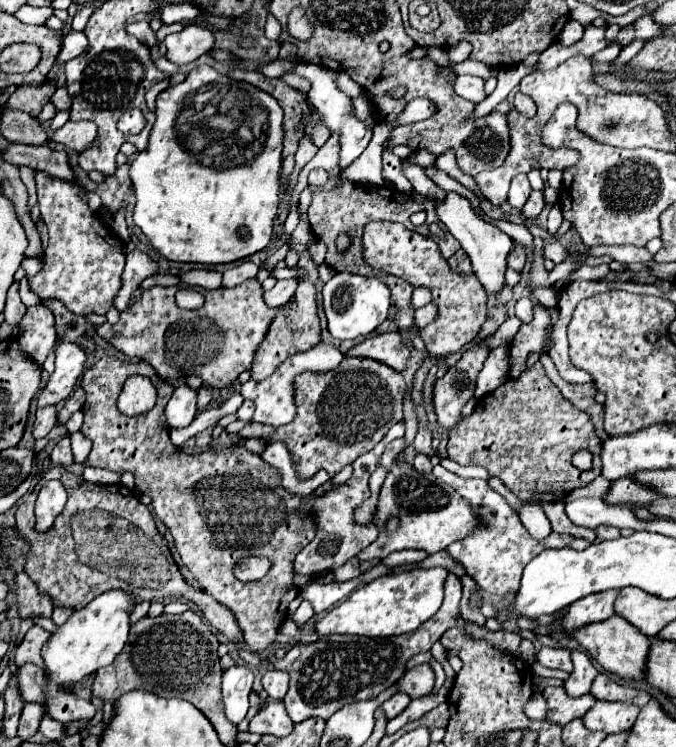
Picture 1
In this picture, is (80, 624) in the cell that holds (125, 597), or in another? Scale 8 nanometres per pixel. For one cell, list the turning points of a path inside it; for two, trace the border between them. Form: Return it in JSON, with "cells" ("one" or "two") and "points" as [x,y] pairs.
{"cells":"one","points":[[92,625]]}

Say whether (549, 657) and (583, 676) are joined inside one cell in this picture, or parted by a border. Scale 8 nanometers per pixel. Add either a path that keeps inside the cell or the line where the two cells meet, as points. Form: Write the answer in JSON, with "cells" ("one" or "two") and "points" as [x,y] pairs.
{"cells":"two","points":[[570,648],[570,657],[572,660],[572,665],[574,666],[573,671],[570,673]]}

